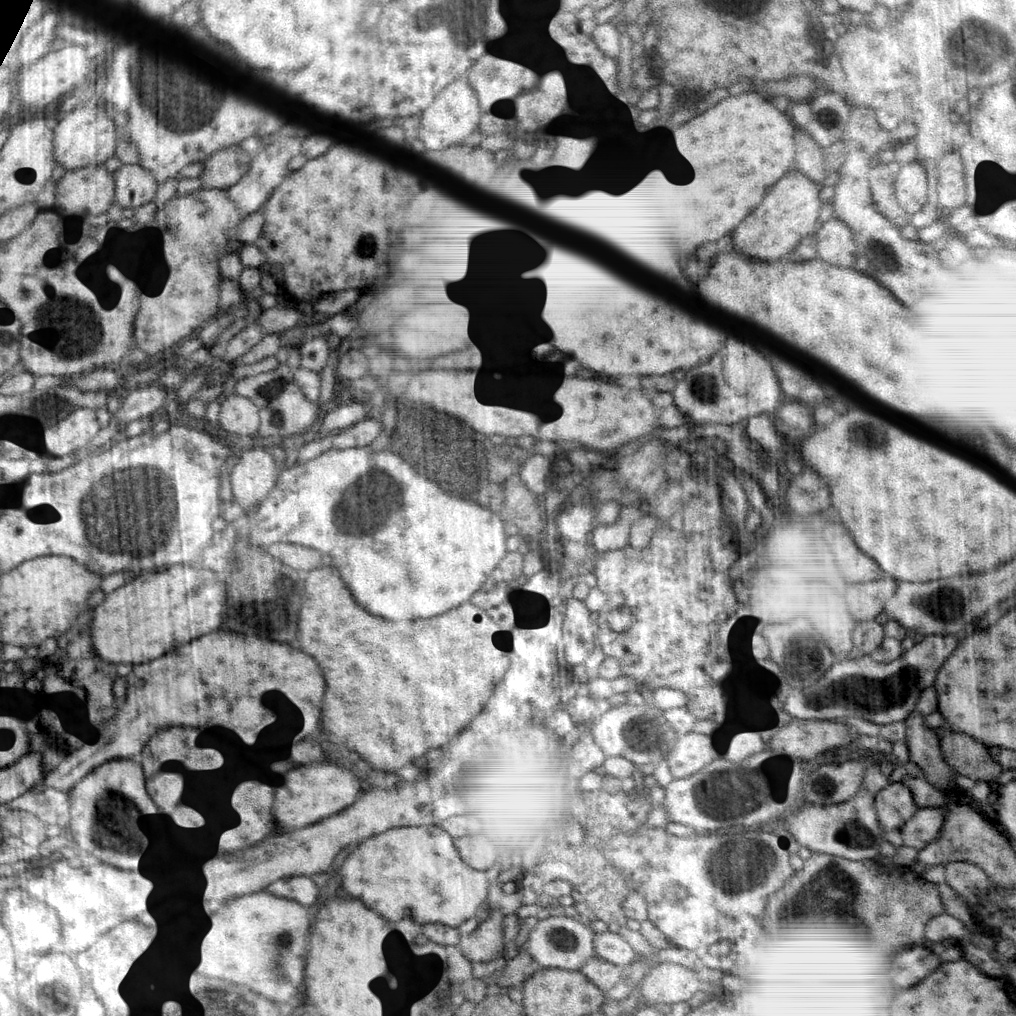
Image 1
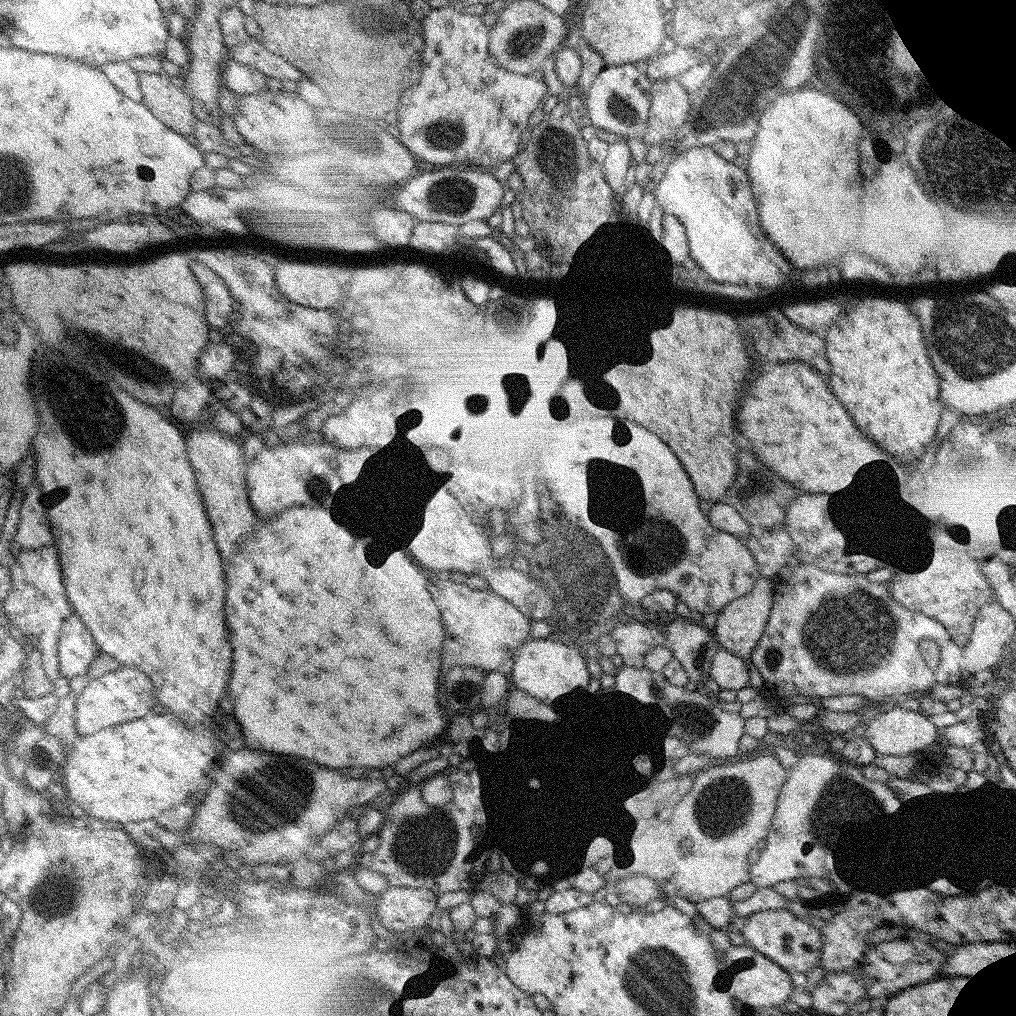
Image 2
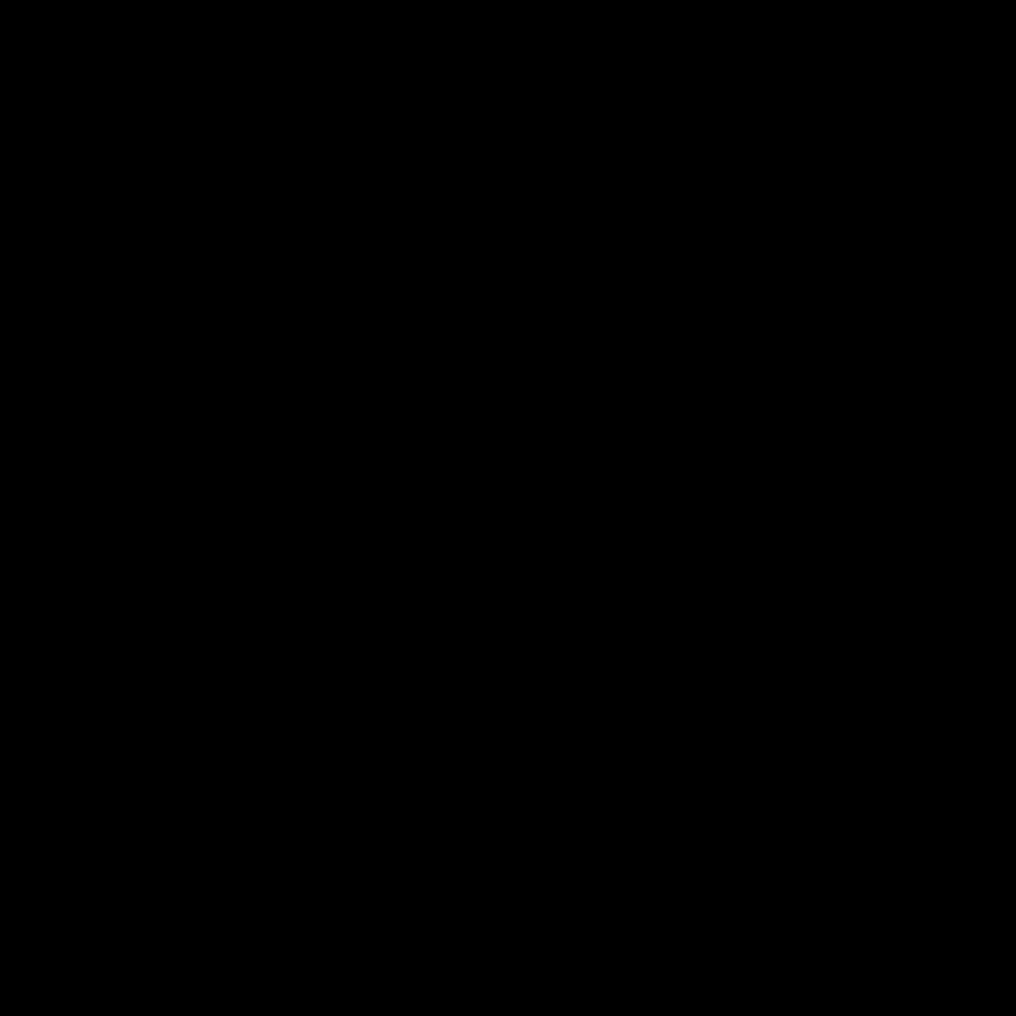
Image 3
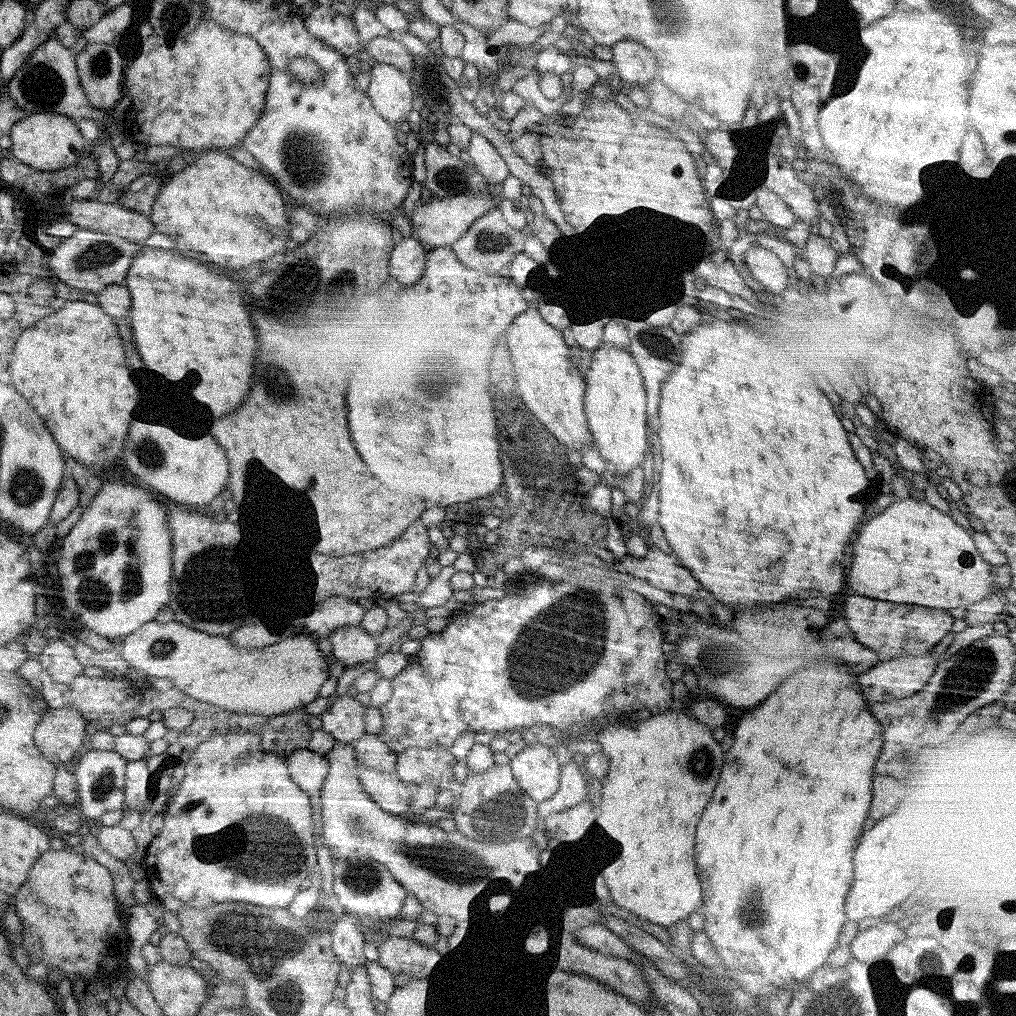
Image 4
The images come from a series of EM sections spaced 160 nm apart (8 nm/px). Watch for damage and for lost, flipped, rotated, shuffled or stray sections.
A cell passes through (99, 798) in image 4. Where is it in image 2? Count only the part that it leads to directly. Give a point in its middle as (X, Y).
(622, 98)

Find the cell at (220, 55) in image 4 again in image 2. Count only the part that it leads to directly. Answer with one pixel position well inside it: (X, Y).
(946, 585)

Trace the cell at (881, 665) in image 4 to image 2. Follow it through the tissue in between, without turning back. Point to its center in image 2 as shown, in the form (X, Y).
(76, 652)

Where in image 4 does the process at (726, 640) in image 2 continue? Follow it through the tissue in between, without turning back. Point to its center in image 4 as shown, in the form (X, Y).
(408, 259)

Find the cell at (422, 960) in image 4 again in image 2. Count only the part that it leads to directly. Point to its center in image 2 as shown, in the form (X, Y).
(278, 123)

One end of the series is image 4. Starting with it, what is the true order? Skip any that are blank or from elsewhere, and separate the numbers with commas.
4, 1, 2

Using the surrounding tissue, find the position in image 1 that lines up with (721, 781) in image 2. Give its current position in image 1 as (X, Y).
(205, 310)

